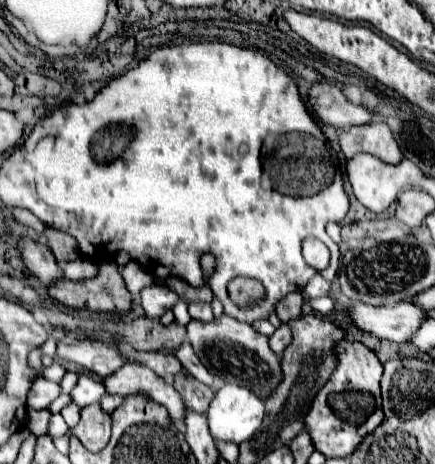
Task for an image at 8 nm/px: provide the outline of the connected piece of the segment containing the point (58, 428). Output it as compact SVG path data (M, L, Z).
M54 414L54 416L50 418L48 434L50 434L52 438L60 438L60 436L66 436L66 434L68 434L68 426L66 426L62 414Z

